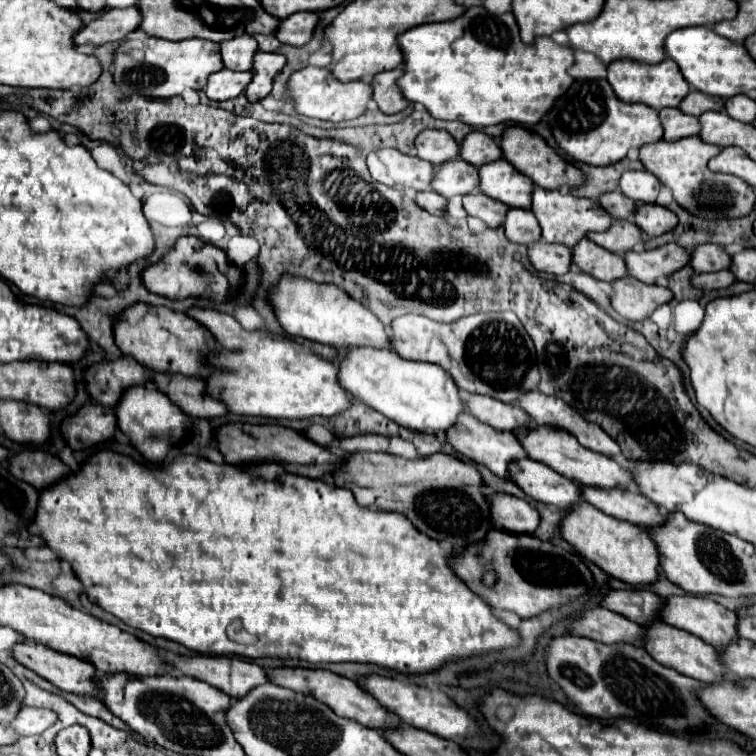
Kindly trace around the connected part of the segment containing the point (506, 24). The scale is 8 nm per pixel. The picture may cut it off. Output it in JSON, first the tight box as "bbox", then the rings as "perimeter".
{"bbox":[396,5,574,127],"perimeter":[[[470,5],[460,17],[450,21],[422,23],[402,31],[398,45],[404,55],[404,75],[398,77],[396,83],[408,101],[422,103],[434,119],[458,119],[478,127],[496,123],[534,125],[542,119],[544,111],[552,107],[556,97],[572,85],[568,69],[574,63],[574,53],[570,47],[556,45],[550,37],[536,37],[534,43],[526,45],[518,35],[512,13],[492,15],[482,5]]]}

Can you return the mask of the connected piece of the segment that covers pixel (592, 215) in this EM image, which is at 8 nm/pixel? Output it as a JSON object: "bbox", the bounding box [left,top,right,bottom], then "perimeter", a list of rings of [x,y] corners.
{"bbox":[530,185,612,247],"perimeter":[[[534,185],[530,211],[538,219],[538,225],[542,229],[542,239],[548,243],[564,243],[566,247],[574,247],[578,239],[582,239],[588,231],[604,231],[608,229],[608,223],[612,223],[608,213],[594,199],[574,197],[570,193],[562,193],[556,189],[550,191],[540,185]]]}

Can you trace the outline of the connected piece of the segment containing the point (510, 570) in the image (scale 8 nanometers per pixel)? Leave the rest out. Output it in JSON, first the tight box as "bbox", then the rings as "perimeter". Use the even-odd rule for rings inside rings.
{"bbox":[452,529,594,619],"perimeter":[[[492,529],[484,547],[466,547],[466,551],[452,561],[452,569],[464,579],[472,591],[484,595],[484,599],[498,609],[514,611],[522,619],[530,619],[548,609],[562,609],[576,597],[584,595],[586,589],[594,587],[594,575],[578,553],[566,551],[560,545],[542,541],[536,535],[516,535],[510,531]],[[486,569],[498,573],[494,587],[484,587],[480,577]]]}

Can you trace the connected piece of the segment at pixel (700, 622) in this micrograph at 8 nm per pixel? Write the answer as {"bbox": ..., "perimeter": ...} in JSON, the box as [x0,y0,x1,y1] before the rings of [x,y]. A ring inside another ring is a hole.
{"bbox":[664,597,738,649],"perimeter":[[[670,597],[664,621],[698,635],[716,649],[724,649],[738,639],[738,615],[708,597]]]}

